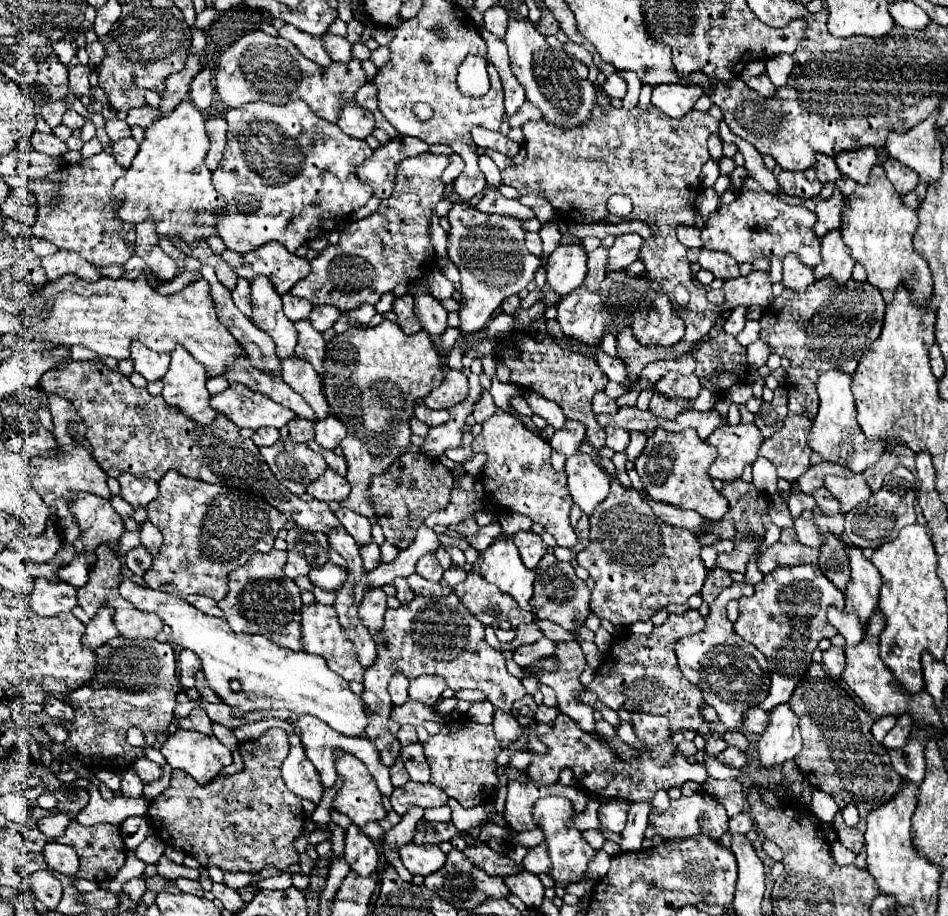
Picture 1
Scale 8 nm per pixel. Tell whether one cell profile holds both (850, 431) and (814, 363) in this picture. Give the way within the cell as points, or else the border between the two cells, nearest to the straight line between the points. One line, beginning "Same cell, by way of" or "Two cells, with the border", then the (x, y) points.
Two cells, with the border (814, 452), (810, 450), (808, 436), (812, 430), (819, 408), (816, 390), (818, 379), (821, 373), (829, 370), (841, 370), (853, 374)

